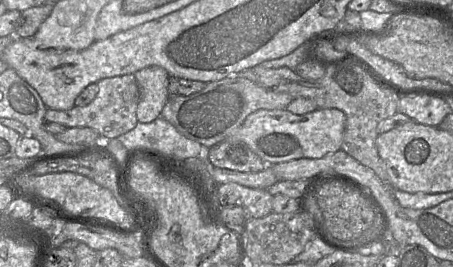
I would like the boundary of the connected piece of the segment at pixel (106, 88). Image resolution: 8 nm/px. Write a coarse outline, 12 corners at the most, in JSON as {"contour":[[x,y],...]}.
{"contour":[[134,74],[104,78],[88,105],[48,108],[45,121],[92,128],[101,141],[138,124]]}

